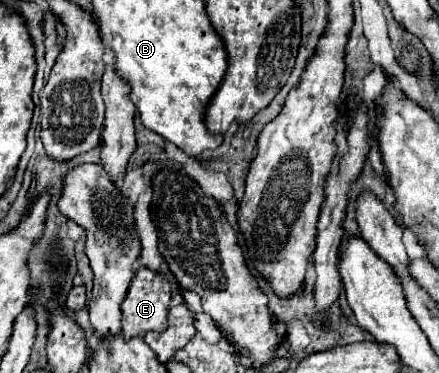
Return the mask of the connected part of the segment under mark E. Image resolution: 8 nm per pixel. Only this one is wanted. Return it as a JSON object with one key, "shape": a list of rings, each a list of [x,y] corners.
{"shape":[[[140,267],[122,303],[122,337],[130,341],[132,337],[144,337],[148,331],[162,333],[166,329],[166,313],[170,307],[170,297],[172,297],[172,287],[166,281],[166,277],[152,273],[146,267]]]}

